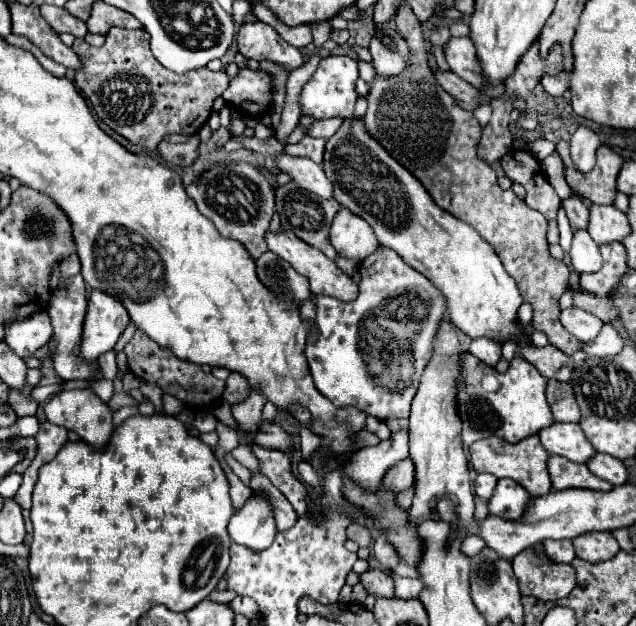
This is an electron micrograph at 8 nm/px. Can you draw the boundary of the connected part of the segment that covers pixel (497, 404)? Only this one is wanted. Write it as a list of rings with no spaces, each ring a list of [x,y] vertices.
[[[464,353],[460,359],[460,373],[456,379],[458,415],[462,419],[462,443],[470,445],[486,437],[502,437],[508,443],[516,443],[528,435],[538,433],[542,427],[552,425],[552,413],[546,403],[546,379],[536,367],[522,357],[514,357],[506,373],[498,373],[472,353]]]

